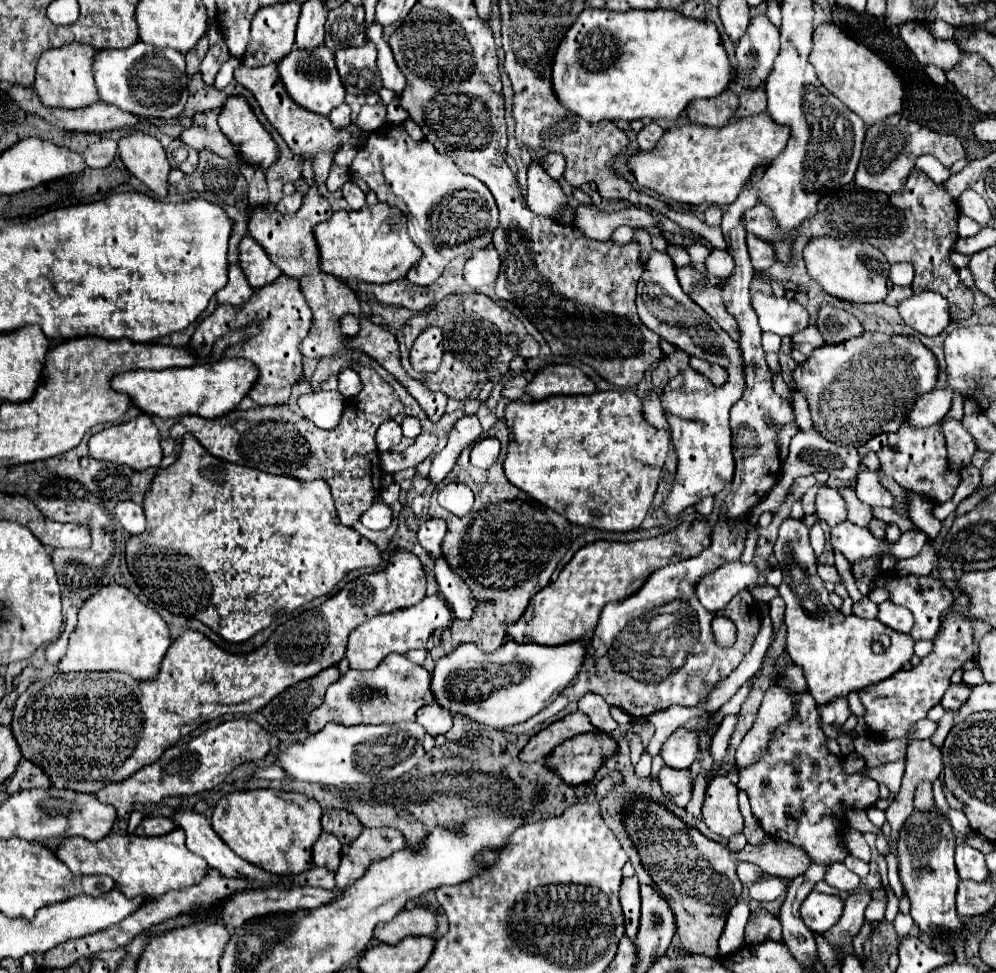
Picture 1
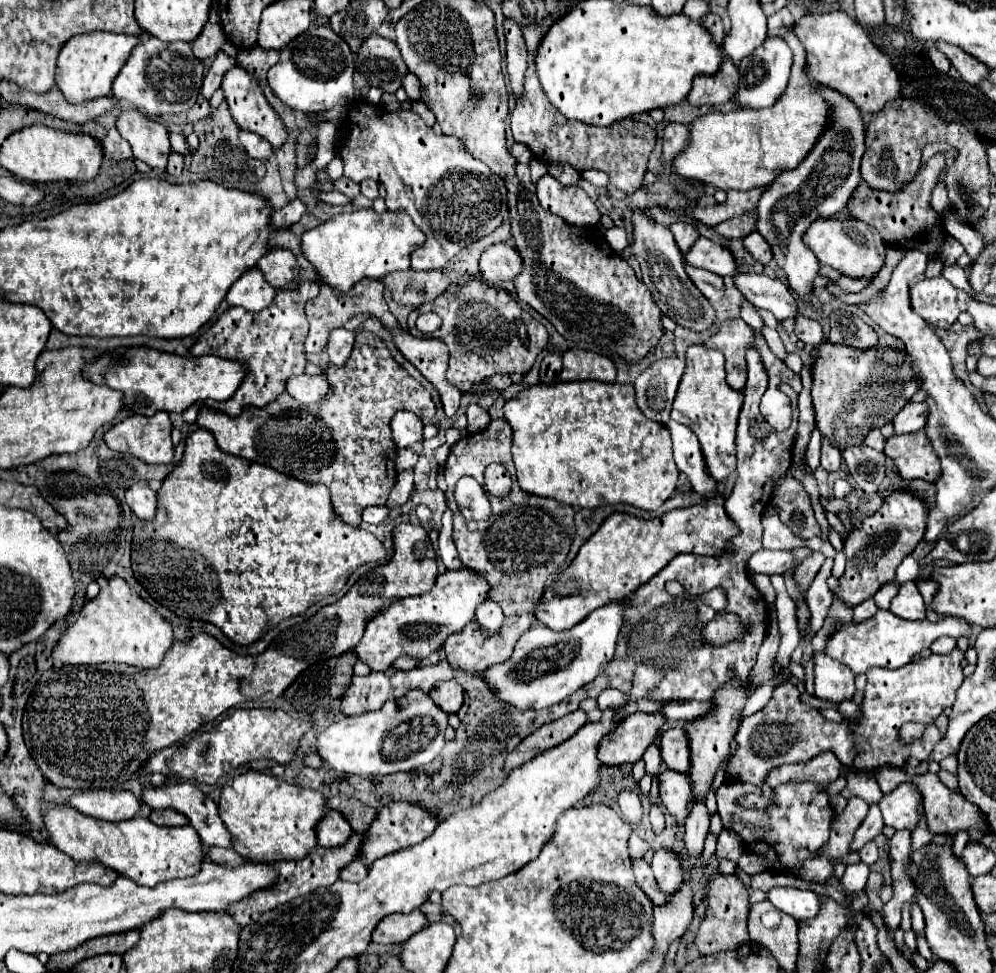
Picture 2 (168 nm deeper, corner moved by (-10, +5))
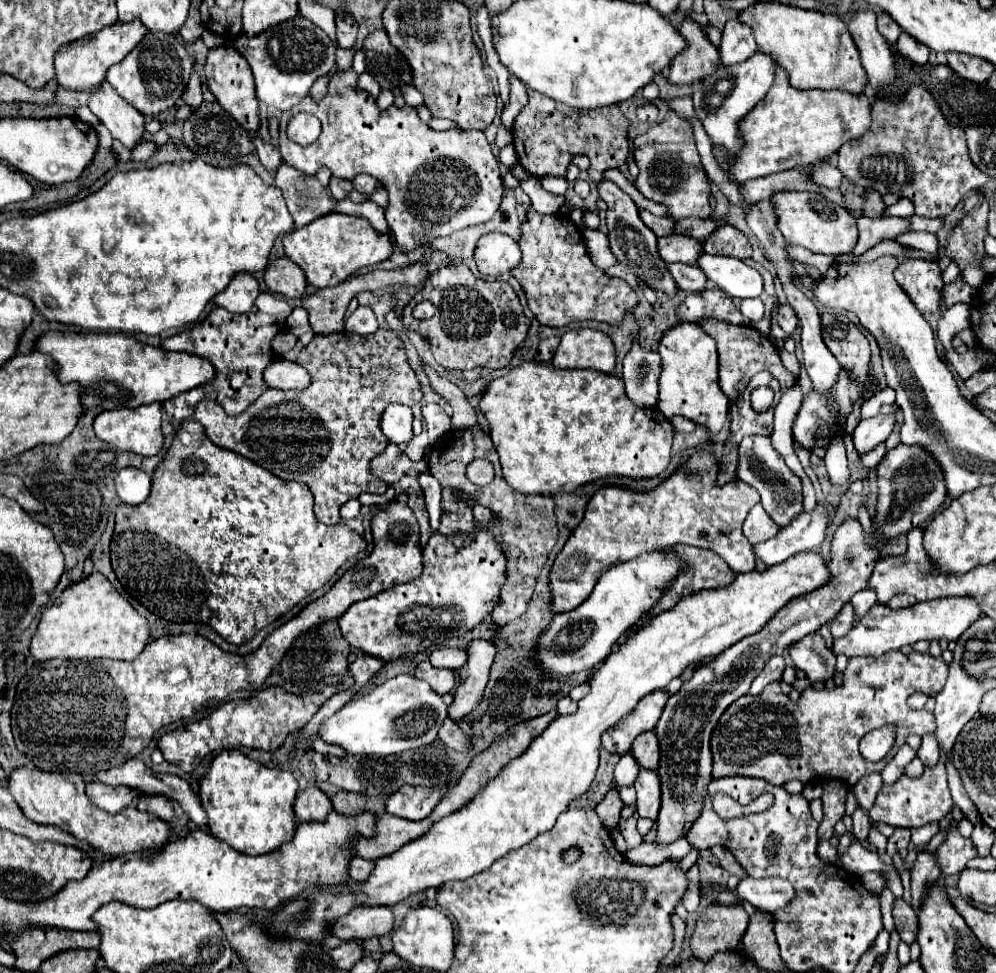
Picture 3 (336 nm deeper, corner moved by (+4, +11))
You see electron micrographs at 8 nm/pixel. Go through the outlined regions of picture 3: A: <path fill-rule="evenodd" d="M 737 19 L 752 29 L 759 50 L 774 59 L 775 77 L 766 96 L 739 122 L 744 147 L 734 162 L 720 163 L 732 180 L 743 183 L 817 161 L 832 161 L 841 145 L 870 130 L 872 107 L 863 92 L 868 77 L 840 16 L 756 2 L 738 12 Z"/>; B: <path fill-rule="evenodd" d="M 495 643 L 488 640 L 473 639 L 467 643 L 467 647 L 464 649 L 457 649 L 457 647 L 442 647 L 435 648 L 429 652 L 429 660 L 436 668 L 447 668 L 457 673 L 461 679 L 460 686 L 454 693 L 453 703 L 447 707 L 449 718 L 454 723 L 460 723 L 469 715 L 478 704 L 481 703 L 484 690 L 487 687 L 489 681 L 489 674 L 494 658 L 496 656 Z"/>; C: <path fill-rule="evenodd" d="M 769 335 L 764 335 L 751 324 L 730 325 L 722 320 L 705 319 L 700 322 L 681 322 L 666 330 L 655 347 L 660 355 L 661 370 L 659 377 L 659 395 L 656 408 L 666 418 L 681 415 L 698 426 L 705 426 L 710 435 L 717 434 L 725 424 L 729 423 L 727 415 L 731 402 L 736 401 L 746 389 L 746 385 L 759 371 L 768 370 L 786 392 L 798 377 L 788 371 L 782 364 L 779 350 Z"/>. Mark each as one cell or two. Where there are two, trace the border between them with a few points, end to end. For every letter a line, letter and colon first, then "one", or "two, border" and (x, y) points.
A: two, border (775, 64), (787, 73), (789, 82), (796, 88), (862, 92)
B: two, border (466, 647), (467, 658), (457, 673)
C: two, border (698, 323), (715, 342), (718, 357), (718, 384), (730, 402)

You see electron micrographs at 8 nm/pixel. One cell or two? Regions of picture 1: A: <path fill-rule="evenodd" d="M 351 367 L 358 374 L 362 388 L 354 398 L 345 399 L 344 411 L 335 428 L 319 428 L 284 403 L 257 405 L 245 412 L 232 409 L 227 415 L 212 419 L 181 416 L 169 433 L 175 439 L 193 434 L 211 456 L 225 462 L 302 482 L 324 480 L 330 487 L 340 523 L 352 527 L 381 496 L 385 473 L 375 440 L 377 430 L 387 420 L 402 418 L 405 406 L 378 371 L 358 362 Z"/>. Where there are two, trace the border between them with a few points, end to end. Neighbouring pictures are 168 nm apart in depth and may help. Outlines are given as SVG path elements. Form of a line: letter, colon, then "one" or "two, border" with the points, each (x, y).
A: one

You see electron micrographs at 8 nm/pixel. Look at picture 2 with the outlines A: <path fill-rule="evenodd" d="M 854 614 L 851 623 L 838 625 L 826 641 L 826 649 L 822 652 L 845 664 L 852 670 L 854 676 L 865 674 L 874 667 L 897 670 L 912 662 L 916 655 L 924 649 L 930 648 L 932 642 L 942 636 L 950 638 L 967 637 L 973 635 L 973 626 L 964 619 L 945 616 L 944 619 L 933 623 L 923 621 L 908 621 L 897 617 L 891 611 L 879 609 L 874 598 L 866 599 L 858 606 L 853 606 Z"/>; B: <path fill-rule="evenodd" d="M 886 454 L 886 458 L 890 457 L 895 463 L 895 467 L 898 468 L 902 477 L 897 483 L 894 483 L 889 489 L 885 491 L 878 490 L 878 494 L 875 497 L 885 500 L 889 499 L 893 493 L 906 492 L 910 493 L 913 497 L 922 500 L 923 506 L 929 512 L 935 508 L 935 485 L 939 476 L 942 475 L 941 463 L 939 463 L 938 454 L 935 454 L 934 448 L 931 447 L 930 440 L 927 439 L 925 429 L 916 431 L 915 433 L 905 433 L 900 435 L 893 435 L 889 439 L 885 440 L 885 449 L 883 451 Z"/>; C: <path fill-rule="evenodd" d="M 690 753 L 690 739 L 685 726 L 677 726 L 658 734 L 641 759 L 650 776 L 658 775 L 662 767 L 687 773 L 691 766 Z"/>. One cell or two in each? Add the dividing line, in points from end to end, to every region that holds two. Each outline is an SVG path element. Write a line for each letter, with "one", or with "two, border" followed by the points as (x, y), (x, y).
A: two, border (879, 610), (868, 618), (853, 621)
B: two, border (902, 478), (922, 478), (927, 482), (933, 483)
C: two, border (661, 734), (659, 749), (663, 766)

